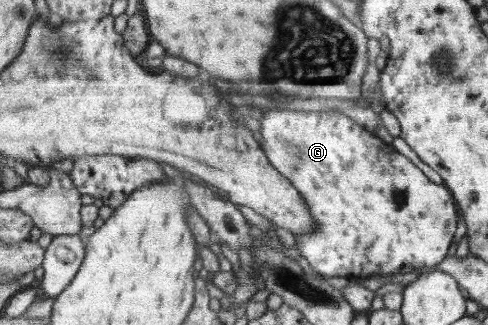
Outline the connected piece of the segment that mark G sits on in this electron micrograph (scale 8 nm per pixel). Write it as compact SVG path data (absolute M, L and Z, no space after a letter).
M267 109L261 119L261 132L263 137L263 149L269 156L273 166L280 172L290 178L290 181L297 186L298 191L305 198L309 205L310 213L317 221L317 230L307 234L298 234L298 247L296 250L304 256L311 264L315 272L322 276L341 277L342 279L360 278L368 282L376 276L398 274L400 269L412 267L414 271L437 269L447 258L448 249L452 247L454 235L458 229L458 205L452 197L453 193L444 184L437 185L432 183L420 167L416 167L408 157L394 150L392 144L384 142L375 134L370 133L365 126L353 123L349 115L344 115L337 110L327 111L292 111L292 109Z

